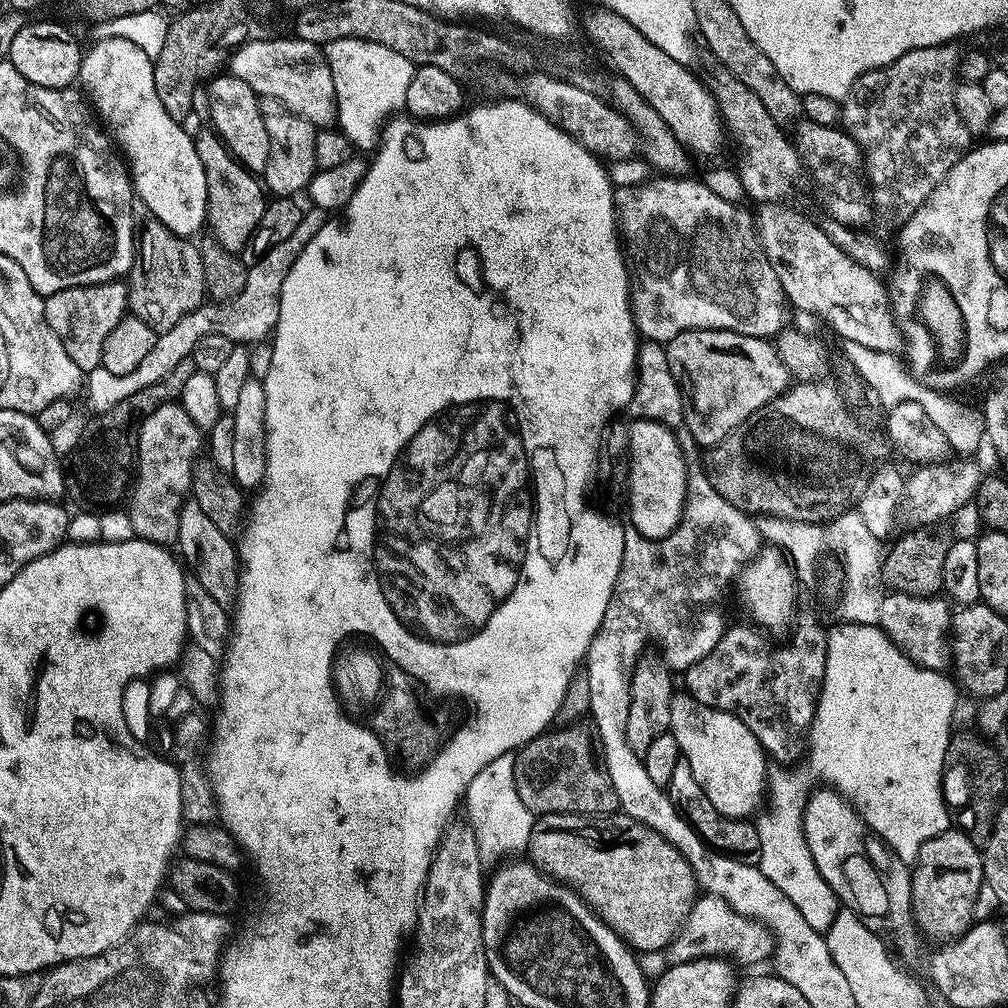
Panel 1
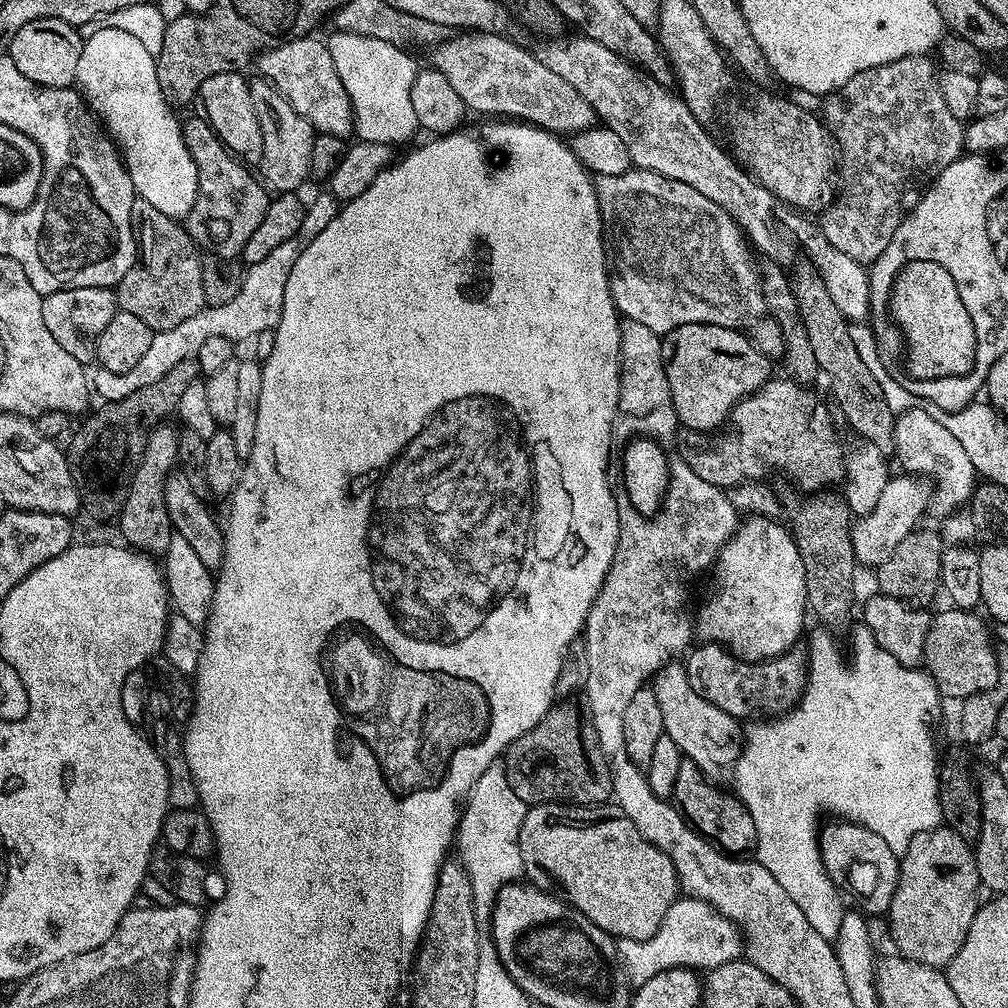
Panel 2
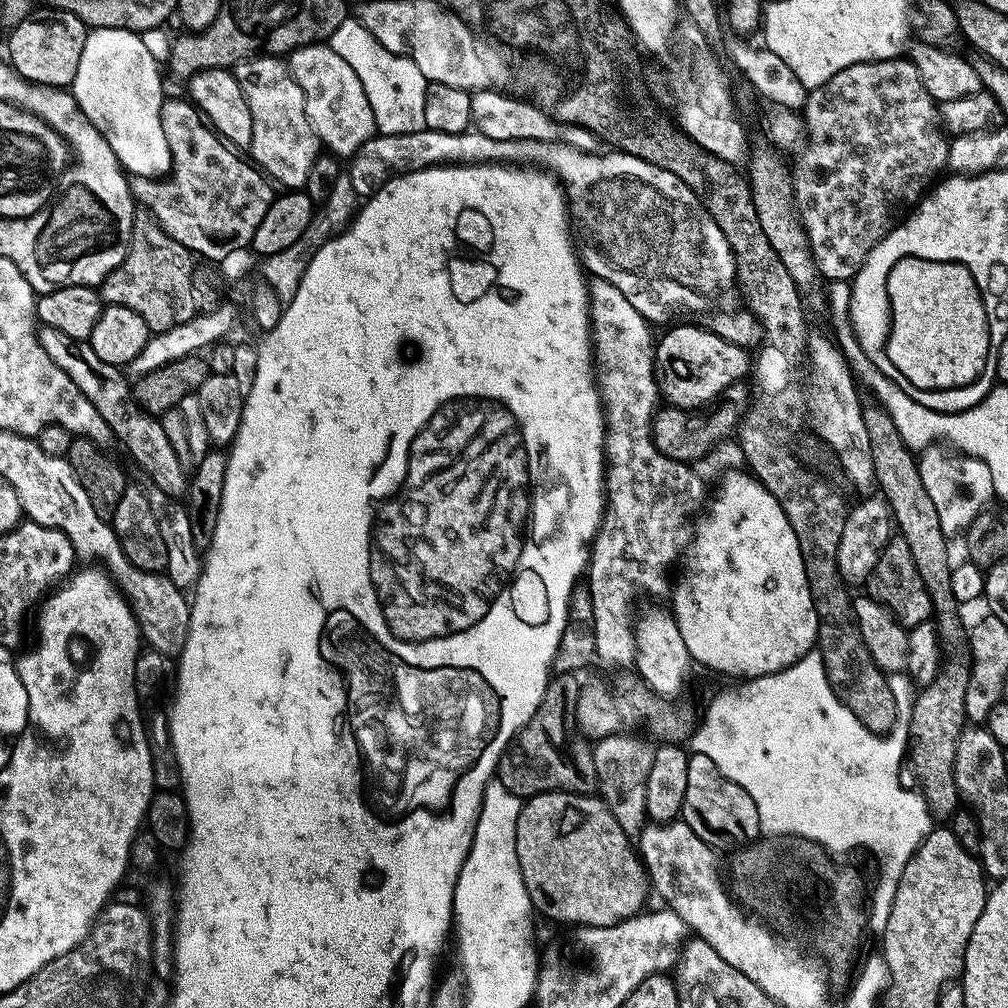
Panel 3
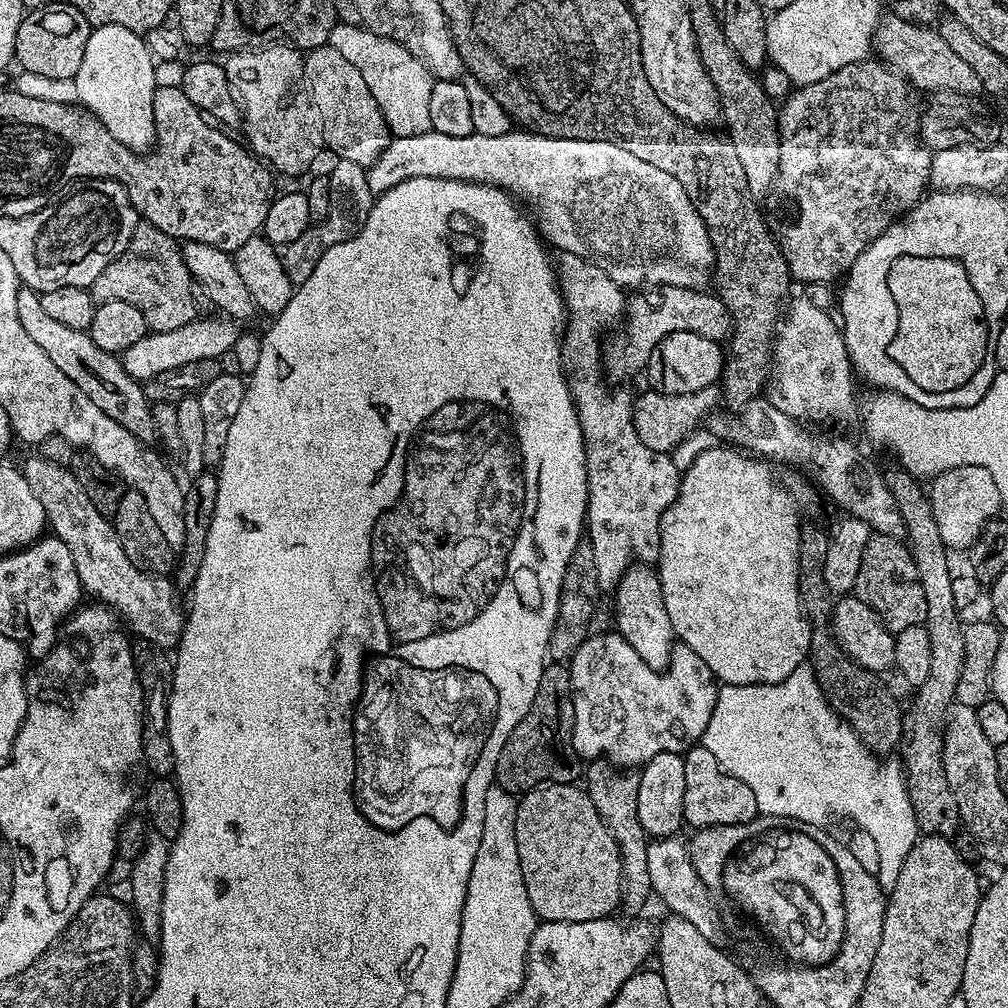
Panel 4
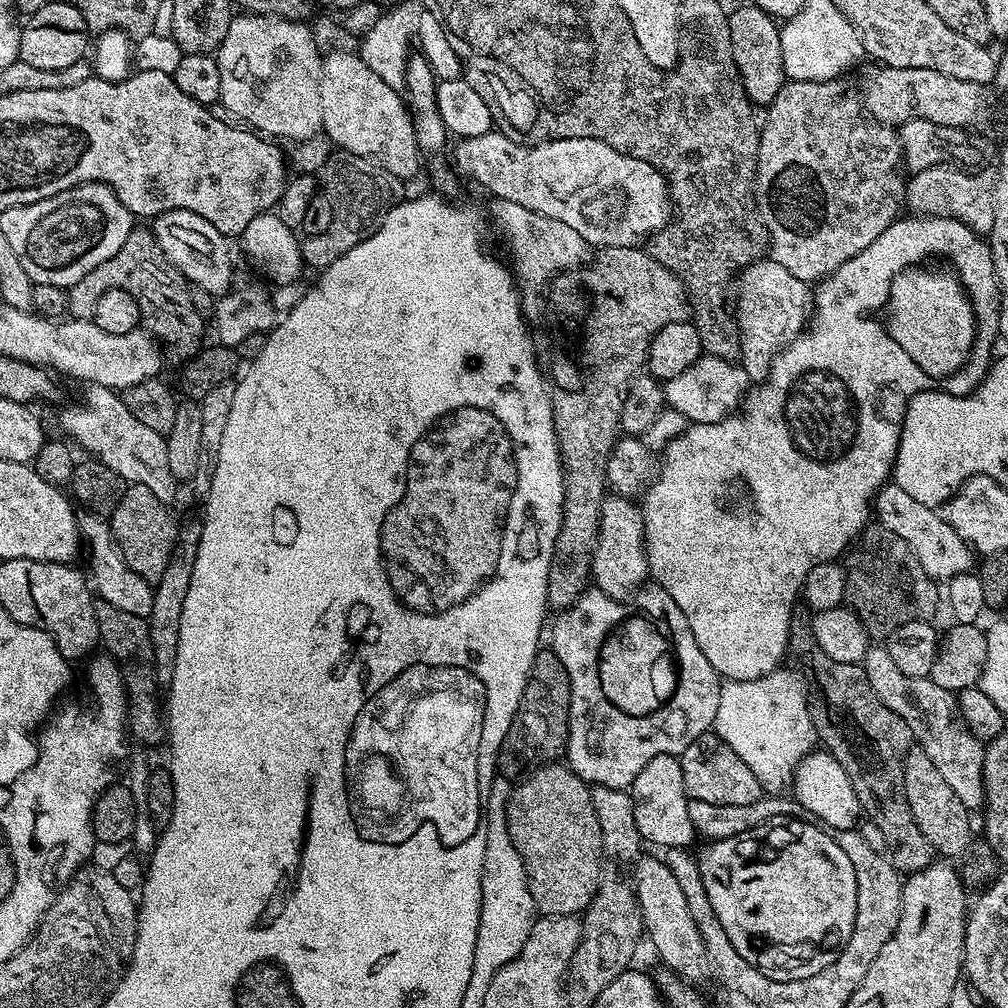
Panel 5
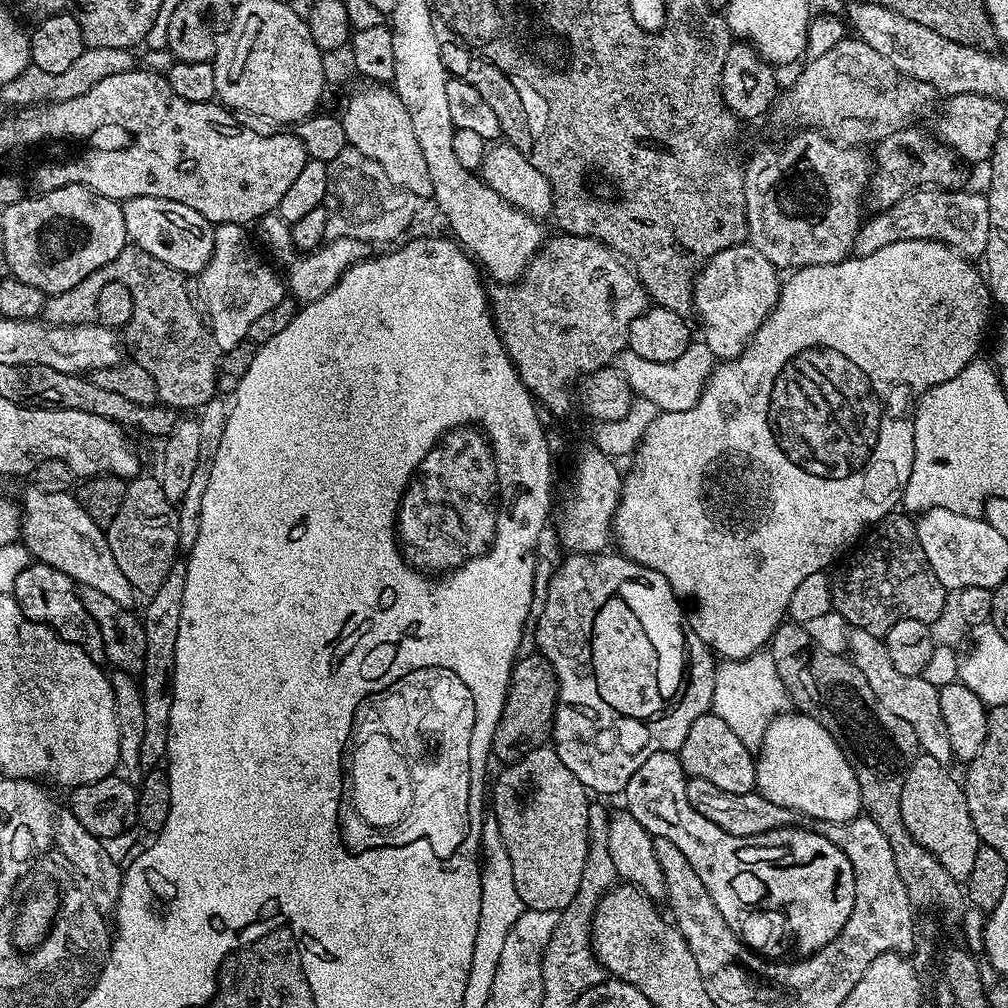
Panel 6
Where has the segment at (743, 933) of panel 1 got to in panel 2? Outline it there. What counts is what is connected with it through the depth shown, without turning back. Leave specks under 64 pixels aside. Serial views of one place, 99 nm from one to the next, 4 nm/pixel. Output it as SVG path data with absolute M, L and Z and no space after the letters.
M685 895L677 898L670 910L666 910L666 918L662 918L662 926L658 926L653 936L645 940L619 941L618 951L629 981L639 986L662 970L711 970L726 962L734 962L745 955L746 941L735 922L725 918L704 900L695 900L693 896Z

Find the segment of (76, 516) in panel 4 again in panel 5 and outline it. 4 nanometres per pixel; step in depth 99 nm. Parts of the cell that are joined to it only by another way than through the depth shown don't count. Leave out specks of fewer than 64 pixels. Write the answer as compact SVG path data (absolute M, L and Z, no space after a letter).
M87 510L81 511L78 519L80 538L86 549L86 556L88 552L87 571L90 573L90 584L95 595L100 600L110 602L110 606L118 606L118 610L126 610L126 614L136 614L145 618L149 616L154 606L153 585L146 583L138 574L134 574L134 570L130 570L130 566L126 566L126 558L122 558L122 552L112 533L111 523L105 517Z

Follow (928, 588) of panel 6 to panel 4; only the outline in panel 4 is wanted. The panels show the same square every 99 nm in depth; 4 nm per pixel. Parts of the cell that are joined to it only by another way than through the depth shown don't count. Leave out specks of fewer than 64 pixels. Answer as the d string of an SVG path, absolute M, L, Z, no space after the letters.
M874 534L868 539L854 595L862 598L862 602L866 602L866 606L878 614L878 618L893 634L906 630L906 626L923 624L926 618L926 594L922 592L912 550L903 539L895 536Z

